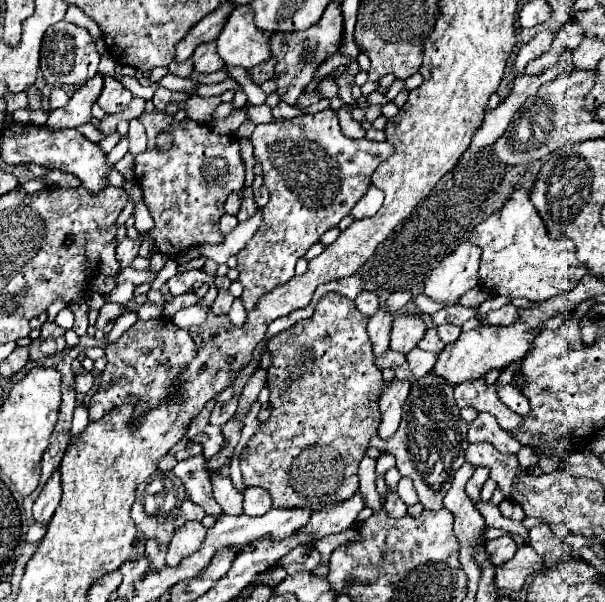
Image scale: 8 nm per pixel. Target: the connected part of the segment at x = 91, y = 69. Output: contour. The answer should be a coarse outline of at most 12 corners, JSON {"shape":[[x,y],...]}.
{"shape":[[60,21],[42,39],[50,85],[84,85],[100,55],[88,29]]}

